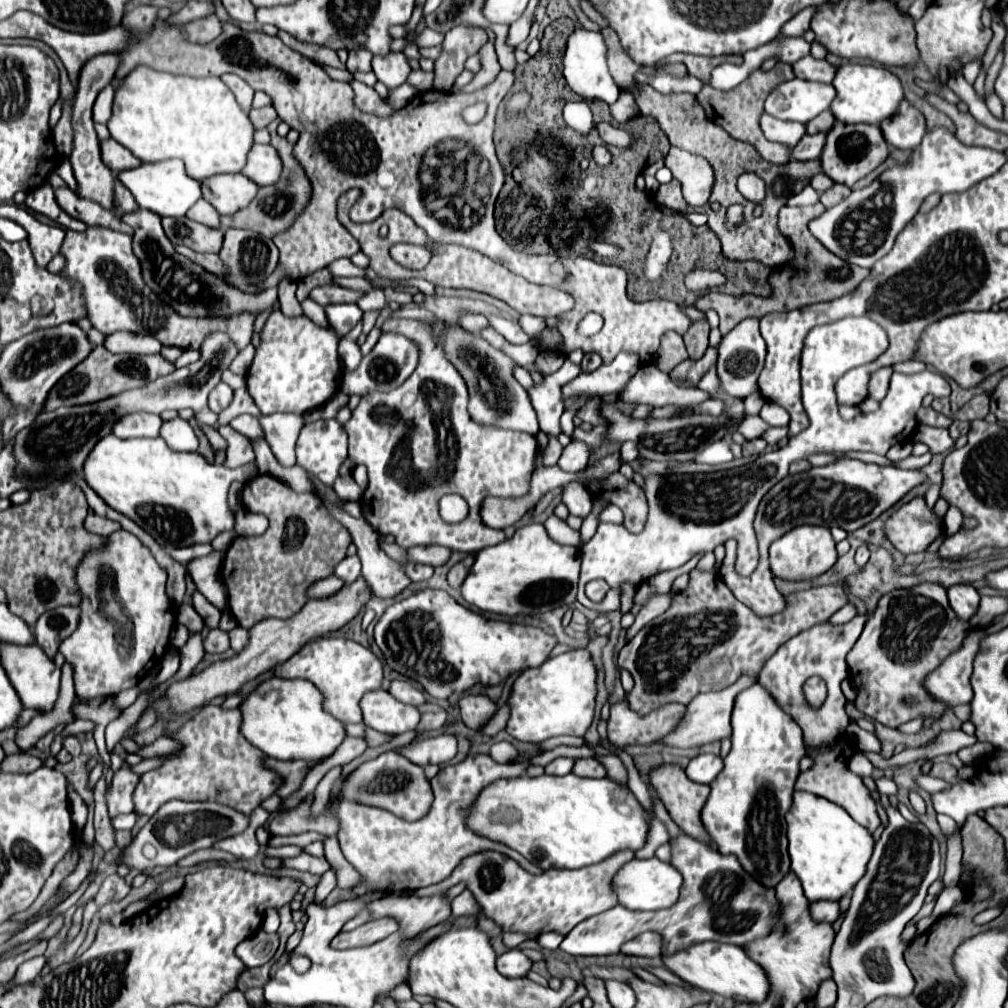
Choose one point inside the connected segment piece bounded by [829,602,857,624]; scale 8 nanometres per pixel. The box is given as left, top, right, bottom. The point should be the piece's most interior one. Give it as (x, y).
(845, 614)

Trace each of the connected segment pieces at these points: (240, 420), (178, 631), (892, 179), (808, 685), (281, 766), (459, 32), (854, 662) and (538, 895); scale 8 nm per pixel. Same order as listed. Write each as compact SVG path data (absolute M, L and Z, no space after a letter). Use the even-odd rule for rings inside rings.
M237 416L233 422L231 422L231 428L235 428L237 432L241 432L243 436L255 440L255 438L263 438L263 428L259 424L259 420L255 416Z
M175 624L173 630L171 630L171 646L175 646L175 648L183 648L185 642L187 642L187 638L189 638L187 628L181 626L181 624Z
M933 126L925 132L921 144L913 148L907 164L899 164L881 172L865 188L851 190L843 202L827 208L807 226L811 234L835 256L861 268L871 268L893 248L897 234L905 228L907 222L911 222L921 202L929 194L965 192L967 188L997 172L1005 162L1007 158L1003 152L981 146L965 146L945 126Z
M813 676L813 678L809 678L809 680L805 682L803 692L805 692L805 698L809 700L811 706L819 706L819 704L825 700L827 688L825 688L825 682L823 682L819 676Z
M265 758L263 766L273 770L275 774L279 774L283 778L283 784L277 788L277 796L279 798L287 798L291 792L295 792L301 784L301 780L307 774L307 762L305 760L289 760L289 762L281 762L275 758Z
M455 26L445 34L441 54L435 60L435 90L449 92L457 74L463 70L463 64L469 56L477 54L483 44L487 44L487 34L481 28Z
M923 582L907 590L885 594L869 616L853 650L847 654L849 680L857 688L857 710L889 728L897 728L915 718L939 720L949 706L941 700L935 702L925 688L925 678L963 646L969 630L969 624L949 606L947 588L943 584ZM907 694L915 698L913 706L903 704Z
M621 850L605 862L593 866L585 866L579 870L547 870L541 876L533 876L503 854L481 852L467 856L443 882L420 888L414 894L419 897L437 895L445 893L459 882L465 882L475 896L481 912L497 926L501 926L503 932L523 932L535 938L545 932L559 932L565 936L579 922L587 920L589 916L601 914L617 904L617 896L611 892L611 876L619 870L619 866L634 858L633 850Z

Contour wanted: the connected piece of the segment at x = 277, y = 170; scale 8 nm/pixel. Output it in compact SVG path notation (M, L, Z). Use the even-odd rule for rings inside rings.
M253 144L247 154L247 164L241 174L253 180L257 186L271 186L281 176L281 160L271 144Z

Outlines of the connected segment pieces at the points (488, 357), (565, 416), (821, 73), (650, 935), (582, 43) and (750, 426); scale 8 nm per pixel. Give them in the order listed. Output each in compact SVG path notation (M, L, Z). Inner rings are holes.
M419 320L427 328L433 330L437 346L443 348L445 358L457 368L457 372L463 376L467 390L469 390L469 414L471 418L481 426L497 426L503 430L517 430L527 432L535 436L539 432L537 416L531 406L527 390L515 380L513 368L517 366L515 360L511 360L505 352L493 348L487 340L483 340L477 334L471 334L463 330L459 324L443 322L443 320Z
M582 395L577 402L575 402L570 408L565 409L560 418L560 426L562 429L562 433L565 433L569 435L572 438L572 432L575 428L573 418L575 416L575 412L581 408L581 406L584 406L588 399L587 395Z
M807 54L805 58L793 64L793 72L797 78L803 78L803 80L831 82L835 76L835 66L831 66L827 60L817 60L811 54Z
M643 932L621 946L623 954L631 956L661 956L663 938L657 932Z
M577 26L577 30L573 32L573 36L567 42L567 52L565 52L565 80L571 86L573 92L585 96L585 98L601 98L607 104L613 104L619 98L619 88L613 82L607 62L605 62L605 42L603 36L597 32L589 32L583 30L581 26Z
M746 415L739 426L739 432L743 434L746 440L753 440L754 438L761 437L770 426L761 419L757 417L759 415Z

